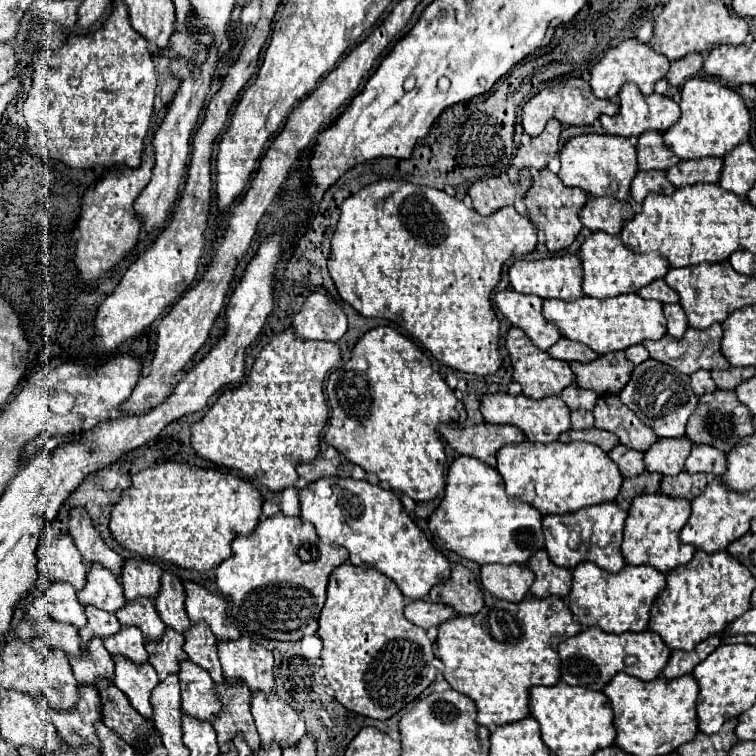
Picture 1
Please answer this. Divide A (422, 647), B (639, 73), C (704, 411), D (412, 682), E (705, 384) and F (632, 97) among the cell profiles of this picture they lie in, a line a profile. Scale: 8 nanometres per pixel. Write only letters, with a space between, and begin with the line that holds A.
A D
B
C
E
F

